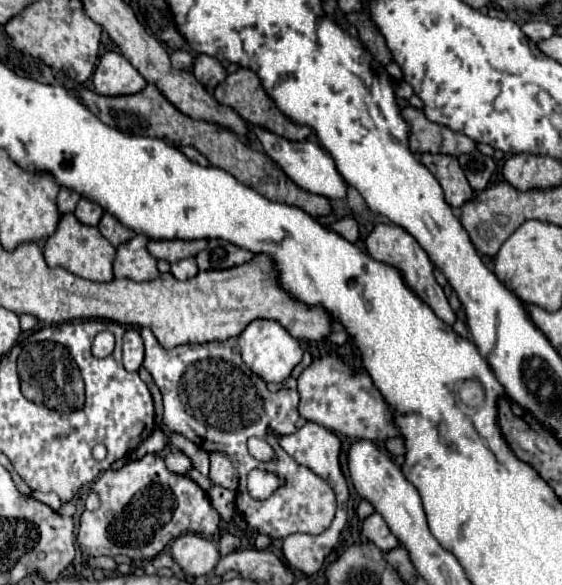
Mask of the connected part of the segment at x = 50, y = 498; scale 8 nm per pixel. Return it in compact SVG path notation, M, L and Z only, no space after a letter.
M34 491L32 497L38 499L38 501L42 501L42 503L46 503L46 505L50 505L54 511L60 509L60 499L58 499L56 493L42 493L42 491Z

